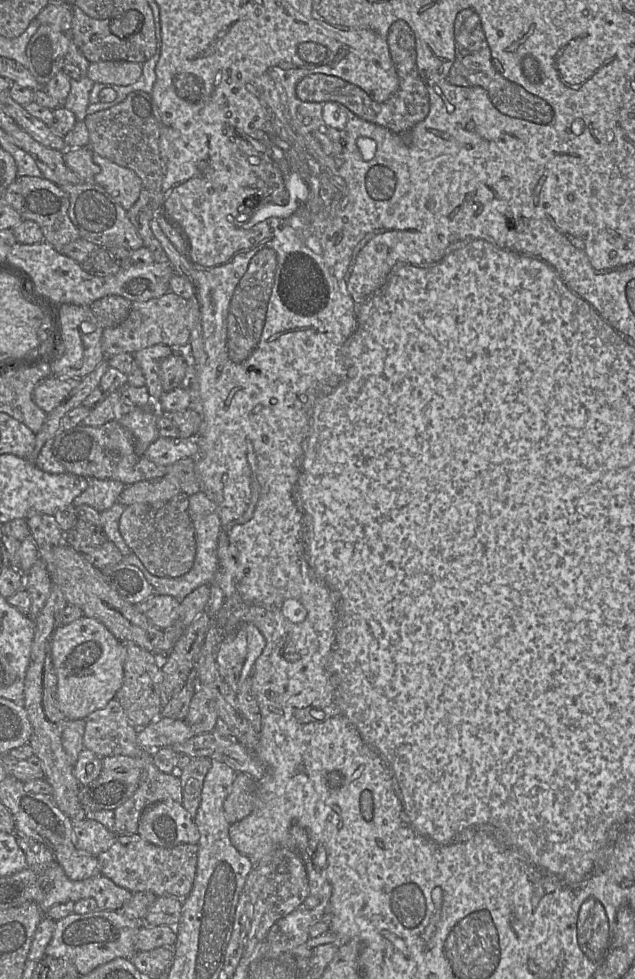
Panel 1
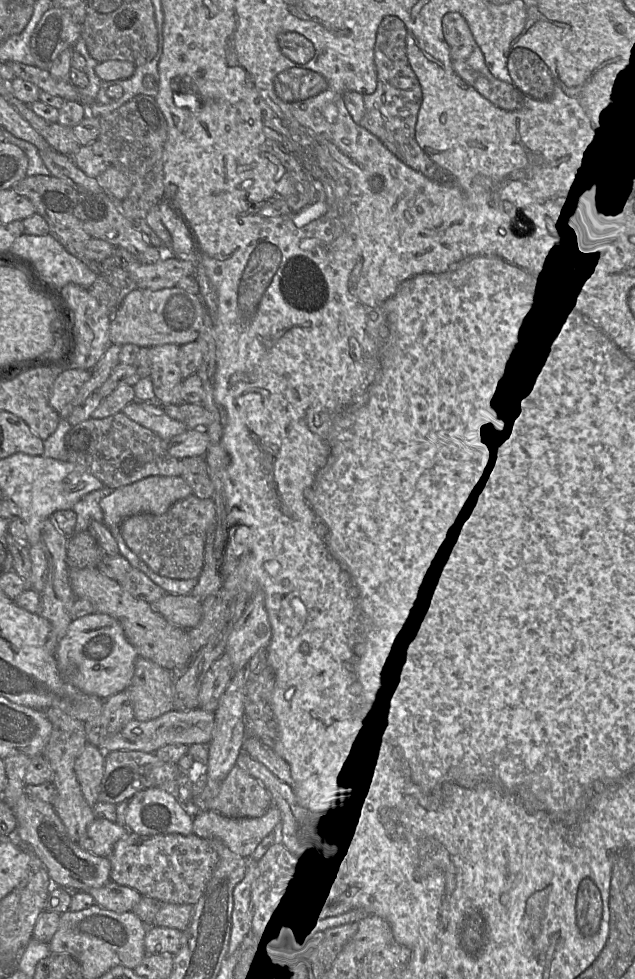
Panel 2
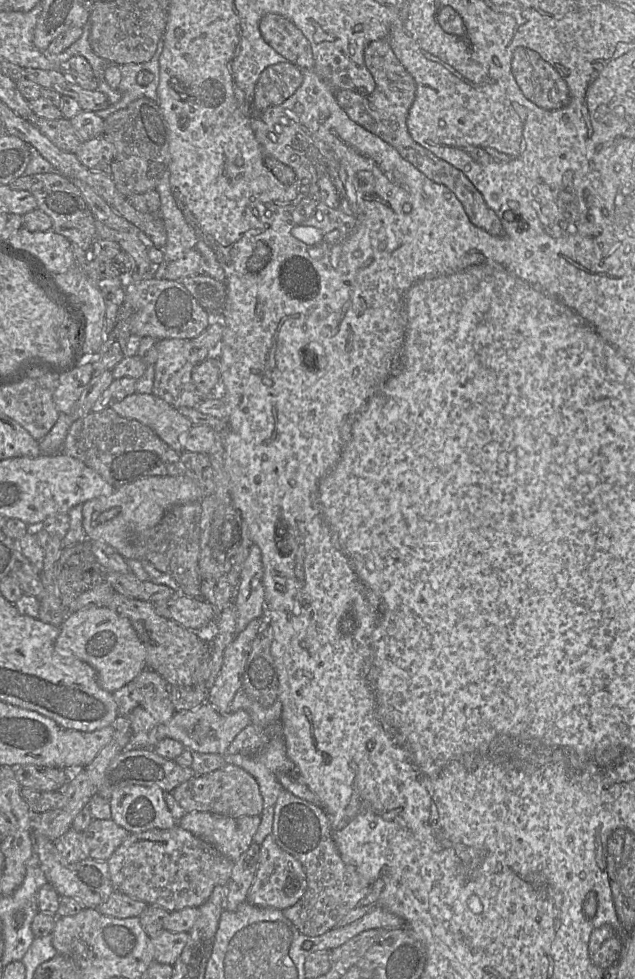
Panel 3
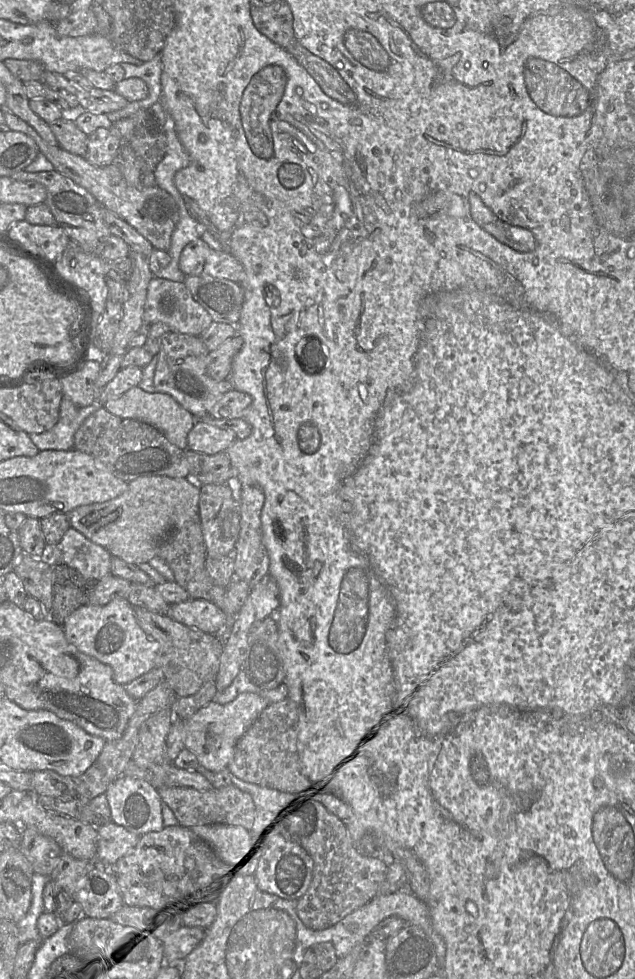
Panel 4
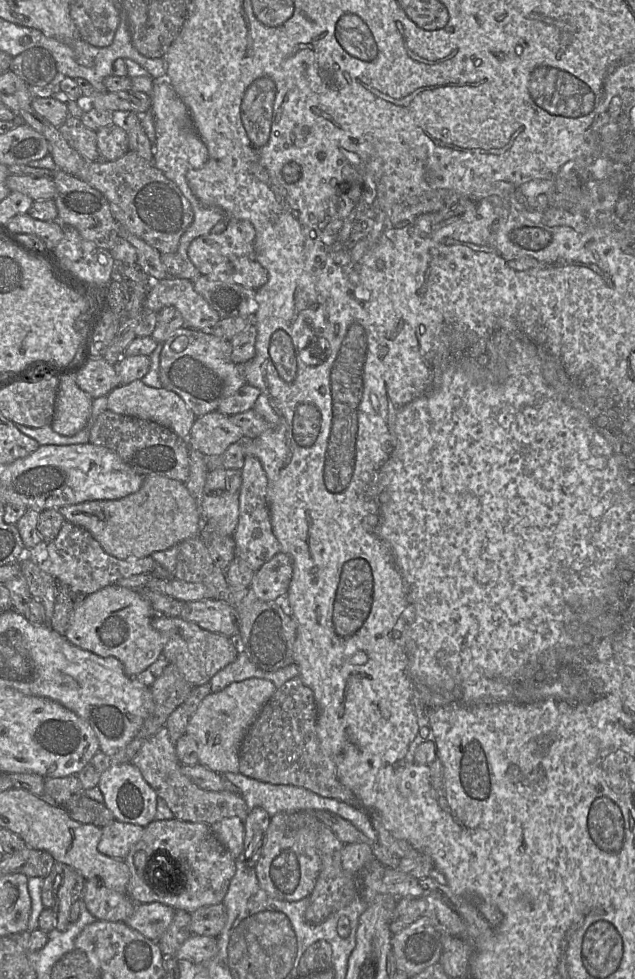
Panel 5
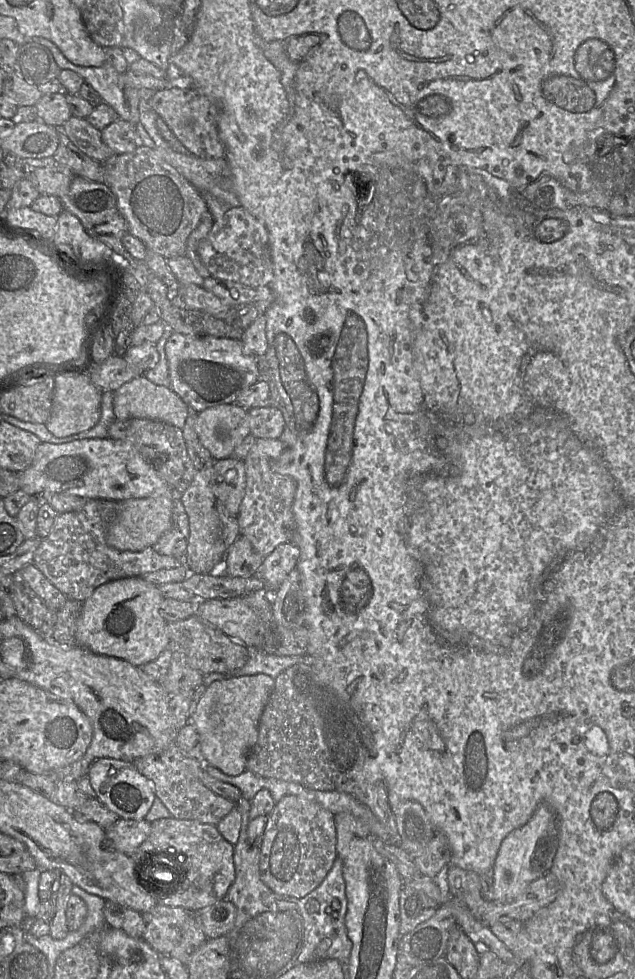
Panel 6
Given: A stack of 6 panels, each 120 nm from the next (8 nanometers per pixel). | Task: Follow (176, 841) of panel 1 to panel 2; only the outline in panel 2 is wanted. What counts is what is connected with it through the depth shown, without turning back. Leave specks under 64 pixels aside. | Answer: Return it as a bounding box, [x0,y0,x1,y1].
[125,787,193,835]

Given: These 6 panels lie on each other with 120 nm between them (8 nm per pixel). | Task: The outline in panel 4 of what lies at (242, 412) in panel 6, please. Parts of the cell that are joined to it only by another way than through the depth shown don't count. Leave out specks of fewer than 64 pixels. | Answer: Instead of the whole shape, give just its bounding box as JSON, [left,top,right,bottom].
[187,420,237,455]

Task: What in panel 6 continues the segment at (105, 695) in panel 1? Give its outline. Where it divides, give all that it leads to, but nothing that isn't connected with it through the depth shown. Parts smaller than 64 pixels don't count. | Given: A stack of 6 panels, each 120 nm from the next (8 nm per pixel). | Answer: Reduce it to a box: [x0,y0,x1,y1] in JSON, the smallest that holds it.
[75,576,170,668]

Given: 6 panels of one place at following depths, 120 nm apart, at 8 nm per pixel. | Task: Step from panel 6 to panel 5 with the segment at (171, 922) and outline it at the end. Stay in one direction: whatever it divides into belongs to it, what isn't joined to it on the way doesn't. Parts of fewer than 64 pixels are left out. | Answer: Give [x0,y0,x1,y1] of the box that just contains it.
[125,902,175,942]

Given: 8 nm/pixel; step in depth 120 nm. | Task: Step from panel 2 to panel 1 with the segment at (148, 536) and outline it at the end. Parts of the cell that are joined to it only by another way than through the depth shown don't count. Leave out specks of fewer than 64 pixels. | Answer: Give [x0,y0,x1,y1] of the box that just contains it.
[119,492,197,577]

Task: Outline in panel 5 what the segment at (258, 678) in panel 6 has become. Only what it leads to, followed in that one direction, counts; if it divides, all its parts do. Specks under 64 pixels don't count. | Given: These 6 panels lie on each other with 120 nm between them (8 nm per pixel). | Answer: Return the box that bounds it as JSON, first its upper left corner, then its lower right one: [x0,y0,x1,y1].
[186,678,276,775]

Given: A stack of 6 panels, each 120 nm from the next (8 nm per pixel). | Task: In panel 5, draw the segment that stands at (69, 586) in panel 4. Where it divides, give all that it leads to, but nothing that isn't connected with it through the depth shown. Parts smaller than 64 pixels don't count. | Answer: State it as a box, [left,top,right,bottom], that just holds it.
[51,582,86,635]

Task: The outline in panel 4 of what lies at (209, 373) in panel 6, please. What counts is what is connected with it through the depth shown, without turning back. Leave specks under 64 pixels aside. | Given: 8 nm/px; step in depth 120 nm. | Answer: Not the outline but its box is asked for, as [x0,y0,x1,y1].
[154,331,233,419]

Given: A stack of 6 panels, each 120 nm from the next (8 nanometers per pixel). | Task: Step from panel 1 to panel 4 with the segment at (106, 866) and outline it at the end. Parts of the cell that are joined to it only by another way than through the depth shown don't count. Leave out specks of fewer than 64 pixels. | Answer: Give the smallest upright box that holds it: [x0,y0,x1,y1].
[113,818,235,915]

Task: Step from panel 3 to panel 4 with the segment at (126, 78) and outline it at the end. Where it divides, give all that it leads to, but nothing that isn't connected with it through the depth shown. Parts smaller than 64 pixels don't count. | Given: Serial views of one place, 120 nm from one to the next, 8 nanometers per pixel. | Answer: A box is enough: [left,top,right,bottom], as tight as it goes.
[120,53,162,108]

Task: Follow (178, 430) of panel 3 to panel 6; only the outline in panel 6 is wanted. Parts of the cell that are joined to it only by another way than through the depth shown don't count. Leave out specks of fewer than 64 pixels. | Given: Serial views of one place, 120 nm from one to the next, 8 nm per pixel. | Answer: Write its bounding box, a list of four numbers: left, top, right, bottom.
[113,375,188,429]

